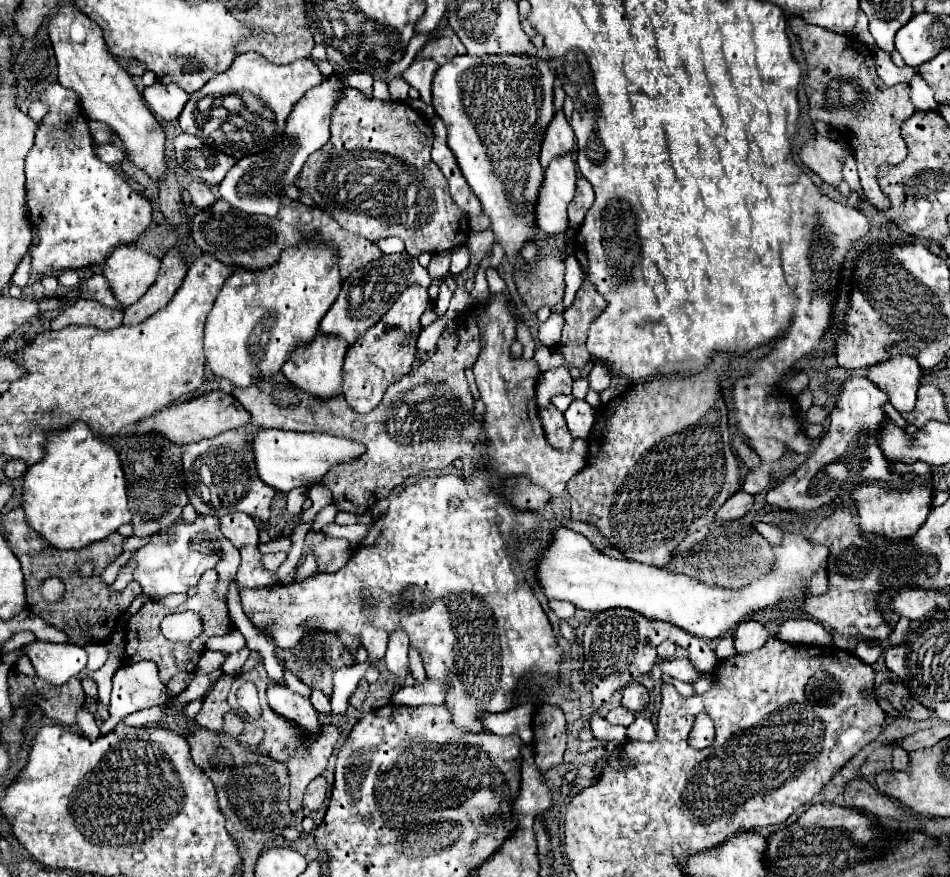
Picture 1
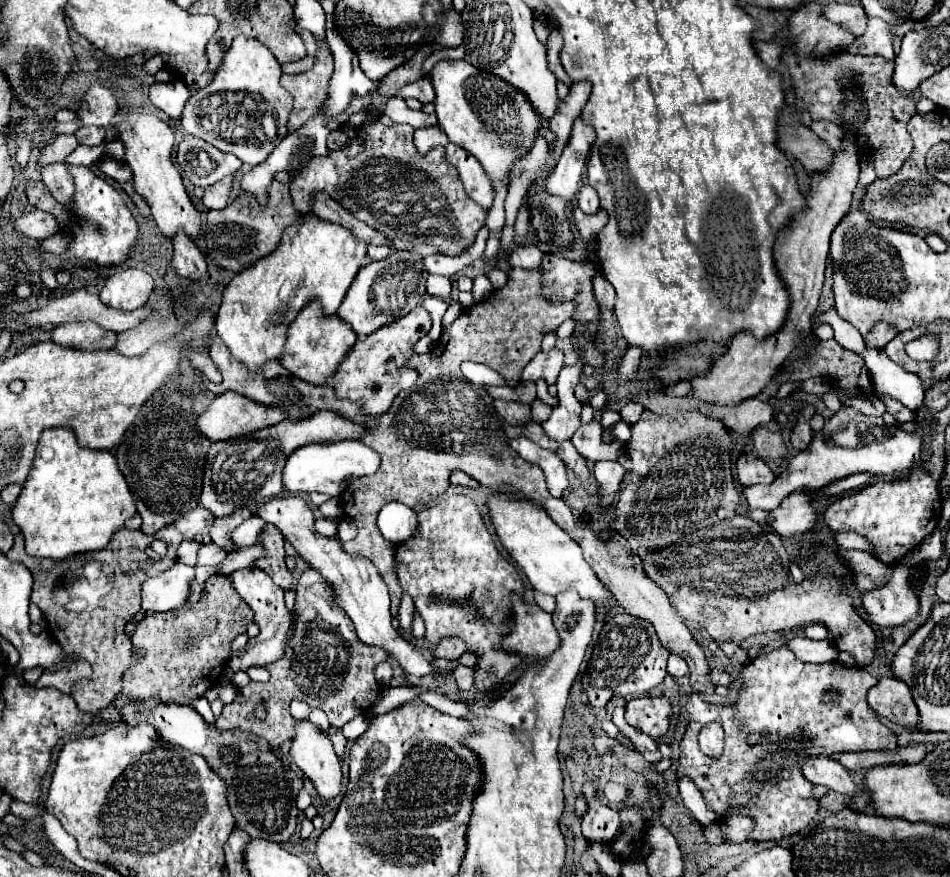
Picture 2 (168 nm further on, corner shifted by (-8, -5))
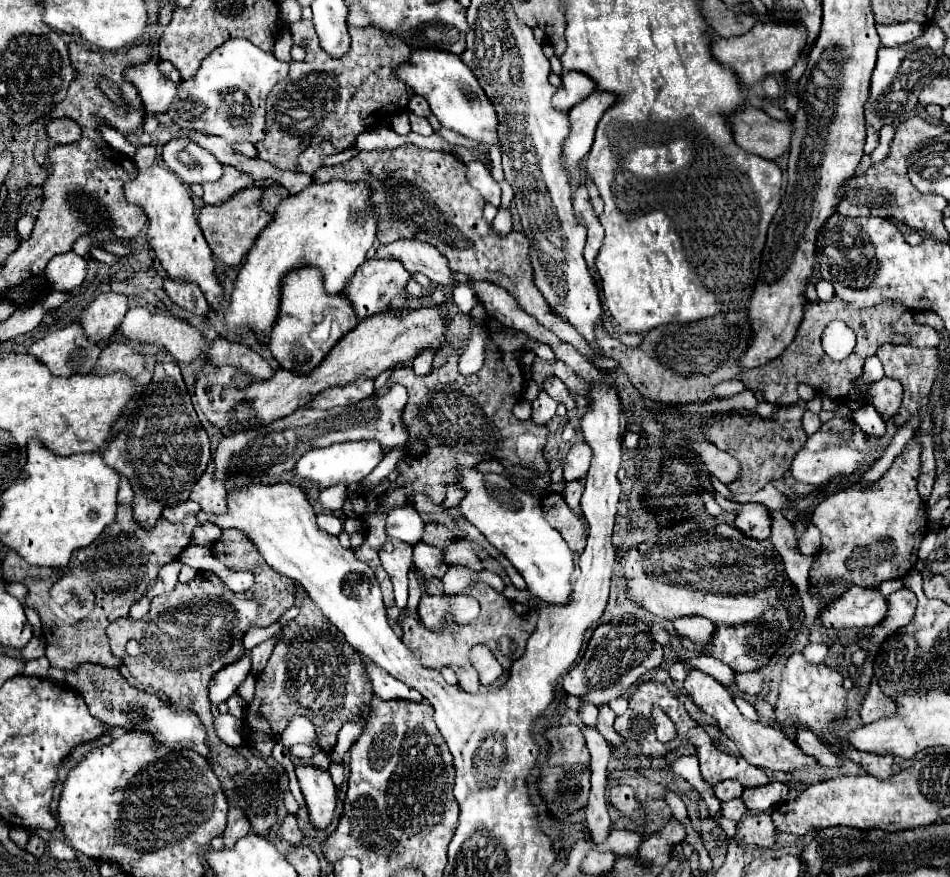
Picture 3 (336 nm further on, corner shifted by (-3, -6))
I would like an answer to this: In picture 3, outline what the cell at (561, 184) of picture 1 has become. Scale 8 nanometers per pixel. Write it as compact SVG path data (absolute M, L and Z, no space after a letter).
M597 90L569 110L571 134L569 134L569 138L565 142L565 150L563 150L563 160L565 160L567 168L577 164L591 150L593 138L595 138L595 128L597 128L601 116L613 106L613 102L617 102L615 94Z

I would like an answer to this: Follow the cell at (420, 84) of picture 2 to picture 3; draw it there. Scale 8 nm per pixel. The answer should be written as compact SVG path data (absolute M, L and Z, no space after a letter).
M411 96L411 100L409 100L409 112L413 112L413 114L417 114L417 116L429 116L431 114L431 110L429 110L429 104L425 102L425 98L421 98L421 96Z

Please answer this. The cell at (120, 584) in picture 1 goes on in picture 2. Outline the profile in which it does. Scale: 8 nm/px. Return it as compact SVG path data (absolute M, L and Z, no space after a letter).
M194 509L186 517L180 517L174 525L178 527L178 531L186 541L192 541L196 535L202 535L206 543L212 543L210 529L214 525L214 515L206 509Z

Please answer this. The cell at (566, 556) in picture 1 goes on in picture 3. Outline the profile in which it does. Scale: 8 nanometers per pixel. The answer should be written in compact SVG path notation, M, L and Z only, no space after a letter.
M463 466L457 468L457 474L459 474L457 484L465 492L465 496L459 502L461 514L489 540L489 544L493 544L499 552L503 552L505 558L519 570L519 574L525 578L527 590L549 604L561 604L563 600L567 600L567 596L571 594L571 576L575 570L573 554L563 536L549 524L545 524L539 498L523 492L521 488L513 486L505 476L499 474L481 474L477 468L463 468Z

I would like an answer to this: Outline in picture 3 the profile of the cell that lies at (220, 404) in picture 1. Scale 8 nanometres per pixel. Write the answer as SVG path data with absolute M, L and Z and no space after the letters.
M419 308L403 314L391 314L381 312L375 316L369 316L361 320L351 332L347 332L325 356L325 360L309 374L295 374L289 370L277 370L273 378L263 382L253 382L245 394L257 394L253 408L257 412L259 424L271 424L273 420L279 420L283 416L293 414L299 406L309 404L319 392L331 388L331 386L347 386L355 380L375 380L385 370L395 370L403 366L411 366L411 362L427 348L433 352L441 350L441 346L447 342L447 330L449 330L449 312L443 308Z

